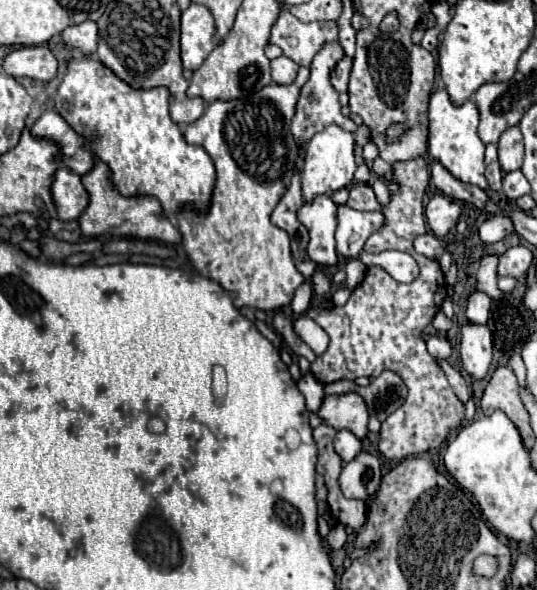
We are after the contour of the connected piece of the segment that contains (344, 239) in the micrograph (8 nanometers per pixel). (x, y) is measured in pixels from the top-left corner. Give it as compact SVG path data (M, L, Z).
M347 204L339 206L337 212L337 252L345 258L357 258L363 250L363 244L367 238L375 232L379 232L385 226L383 212L361 212L353 210Z

